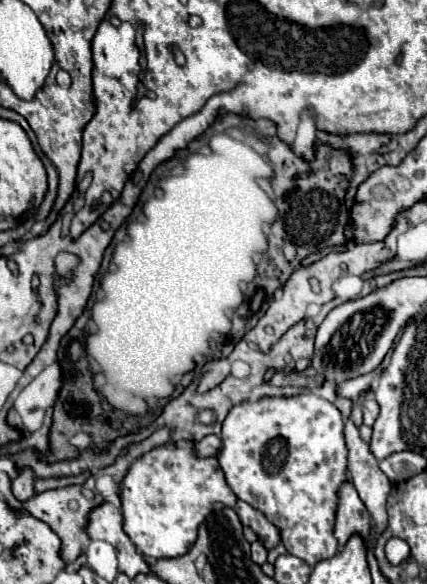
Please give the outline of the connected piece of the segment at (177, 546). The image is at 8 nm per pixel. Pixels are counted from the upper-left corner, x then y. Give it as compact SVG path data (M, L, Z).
M189 440L187 446L177 448L177 446L157 446L143 456L139 456L127 470L125 478L121 480L121 514L123 514L123 530L135 544L135 548L143 556L151 558L177 558L189 552L189 548L197 540L197 530L211 514L213 510L223 507L235 506L237 496L231 492L231 488L225 482L225 474L219 466L219 460L215 456L209 458L199 458L195 454L195 442Z

